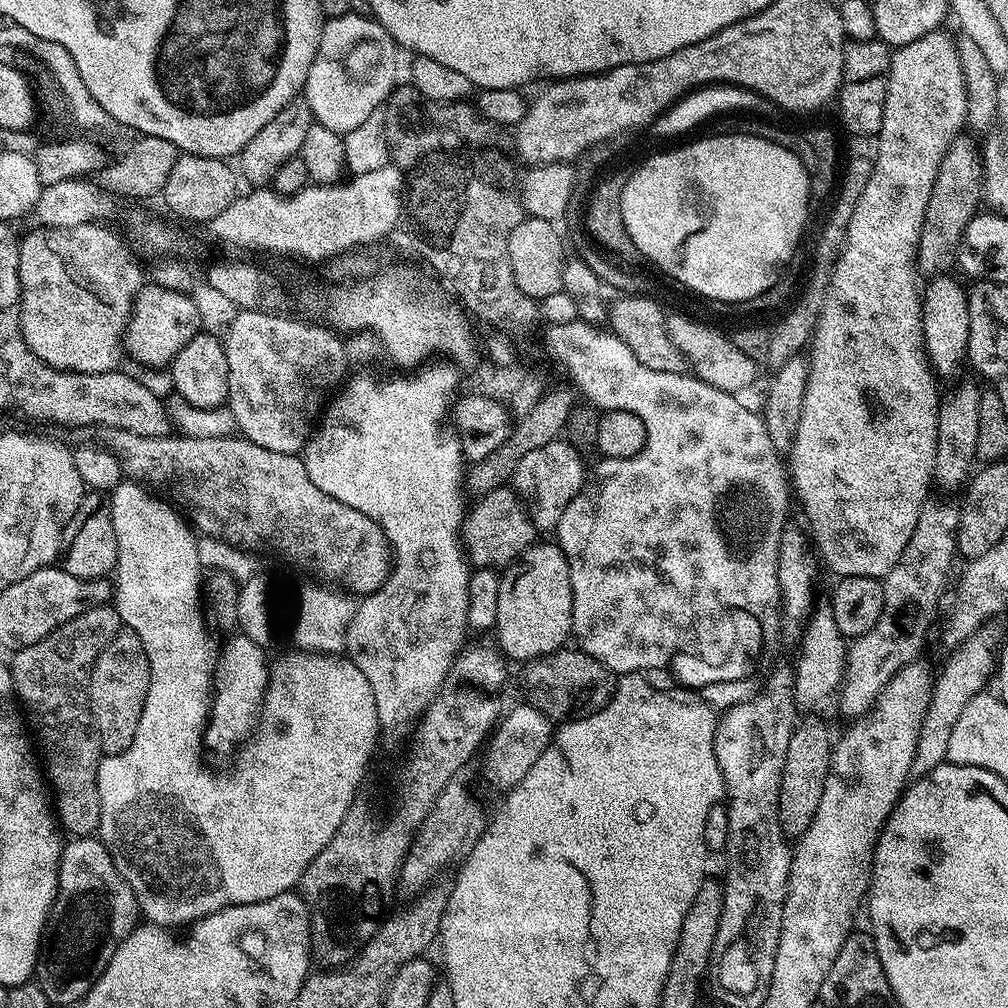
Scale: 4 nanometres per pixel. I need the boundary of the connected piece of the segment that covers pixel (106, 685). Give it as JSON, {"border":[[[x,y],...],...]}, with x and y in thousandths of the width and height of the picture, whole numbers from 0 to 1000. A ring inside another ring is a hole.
{"border":[[[120,622],[108,641],[94,655],[87,674],[87,698],[95,723],[98,724],[99,742],[103,750],[119,748],[133,736],[148,677],[148,653],[141,635],[137,629],[133,629],[133,625]]]}

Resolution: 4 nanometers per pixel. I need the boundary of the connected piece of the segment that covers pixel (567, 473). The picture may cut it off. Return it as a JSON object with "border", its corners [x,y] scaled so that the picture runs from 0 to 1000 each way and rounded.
{"border":[[[559,436],[546,438],[534,446],[526,446],[518,458],[514,458],[510,483],[516,489],[516,495],[524,502],[530,522],[537,529],[551,529],[554,518],[558,518],[558,510],[562,510],[562,502],[570,494],[581,479],[581,464],[576,449]]]}

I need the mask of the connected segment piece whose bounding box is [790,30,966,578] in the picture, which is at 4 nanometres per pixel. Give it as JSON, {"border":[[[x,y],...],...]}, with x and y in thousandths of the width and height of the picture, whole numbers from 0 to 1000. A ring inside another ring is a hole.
{"border":[[[930,30],[911,38],[911,42],[903,42],[899,46],[885,52],[885,61],[881,66],[881,84],[879,85],[879,109],[875,117],[875,129],[869,143],[869,155],[863,181],[859,181],[859,188],[855,188],[855,196],[851,196],[851,204],[847,204],[847,212],[843,214],[841,227],[837,233],[835,249],[829,255],[825,266],[825,275],[821,281],[821,291],[815,312],[810,320],[810,328],[804,338],[804,368],[798,392],[798,403],[792,421],[792,431],[786,439],[784,449],[784,472],[788,488],[794,491],[798,499],[798,510],[806,523],[805,537],[810,538],[814,552],[829,566],[830,572],[835,571],[867,571],[875,573],[891,558],[895,546],[899,546],[899,538],[903,538],[903,530],[907,530],[907,522],[911,522],[913,508],[922,495],[921,483],[926,483],[925,467],[927,466],[927,450],[931,442],[931,411],[933,410],[934,394],[929,393],[930,374],[921,359],[921,351],[917,348],[917,303],[915,290],[910,284],[909,249],[911,236],[915,228],[915,220],[919,212],[919,200],[923,200],[923,188],[927,188],[927,177],[931,177],[931,165],[942,149],[948,136],[958,127],[958,81],[954,71],[952,51],[948,48],[948,40],[940,37],[937,30]]]}

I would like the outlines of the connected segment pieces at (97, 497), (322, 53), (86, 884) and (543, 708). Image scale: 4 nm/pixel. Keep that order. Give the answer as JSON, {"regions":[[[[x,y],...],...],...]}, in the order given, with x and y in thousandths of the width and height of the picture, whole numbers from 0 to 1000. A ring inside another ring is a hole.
{"regions":[[[[84,487],[77,506],[73,506],[73,514],[69,514],[63,523],[58,553],[59,563],[63,563],[65,569],[73,569],[75,573],[102,575],[114,568],[118,545],[117,534],[113,530],[110,495],[102,488]]],[[[348,11],[344,12],[342,16],[328,17],[318,27],[317,45],[312,62],[308,65],[308,73],[304,77],[300,92],[302,100],[310,110],[311,120],[323,125],[323,129],[344,133],[347,129],[359,125],[359,121],[363,121],[367,113],[377,111],[385,100],[385,94],[395,83],[393,52],[395,53],[393,41],[369,16],[353,16]]],[[[71,831],[68,834],[68,837],[66,834],[60,842],[60,870],[56,880],[56,892],[52,895],[52,904],[48,906],[48,916],[44,919],[44,932],[40,934],[40,949],[36,951],[36,963],[34,965],[35,975],[40,977],[40,980],[46,986],[49,997],[52,998],[56,998],[56,996],[69,998],[73,994],[80,992],[91,981],[93,974],[97,974],[97,970],[105,962],[109,950],[113,950],[113,942],[117,942],[119,936],[137,920],[141,913],[139,900],[133,891],[133,883],[115,861],[113,851],[107,846],[103,834],[98,831]]],[[[561,641],[555,647],[548,647],[545,651],[536,651],[532,655],[523,656],[519,663],[519,693],[549,716],[563,716],[584,710],[594,702],[600,702],[603,699],[603,693],[607,690],[608,668],[585,649],[567,641]]]]}

